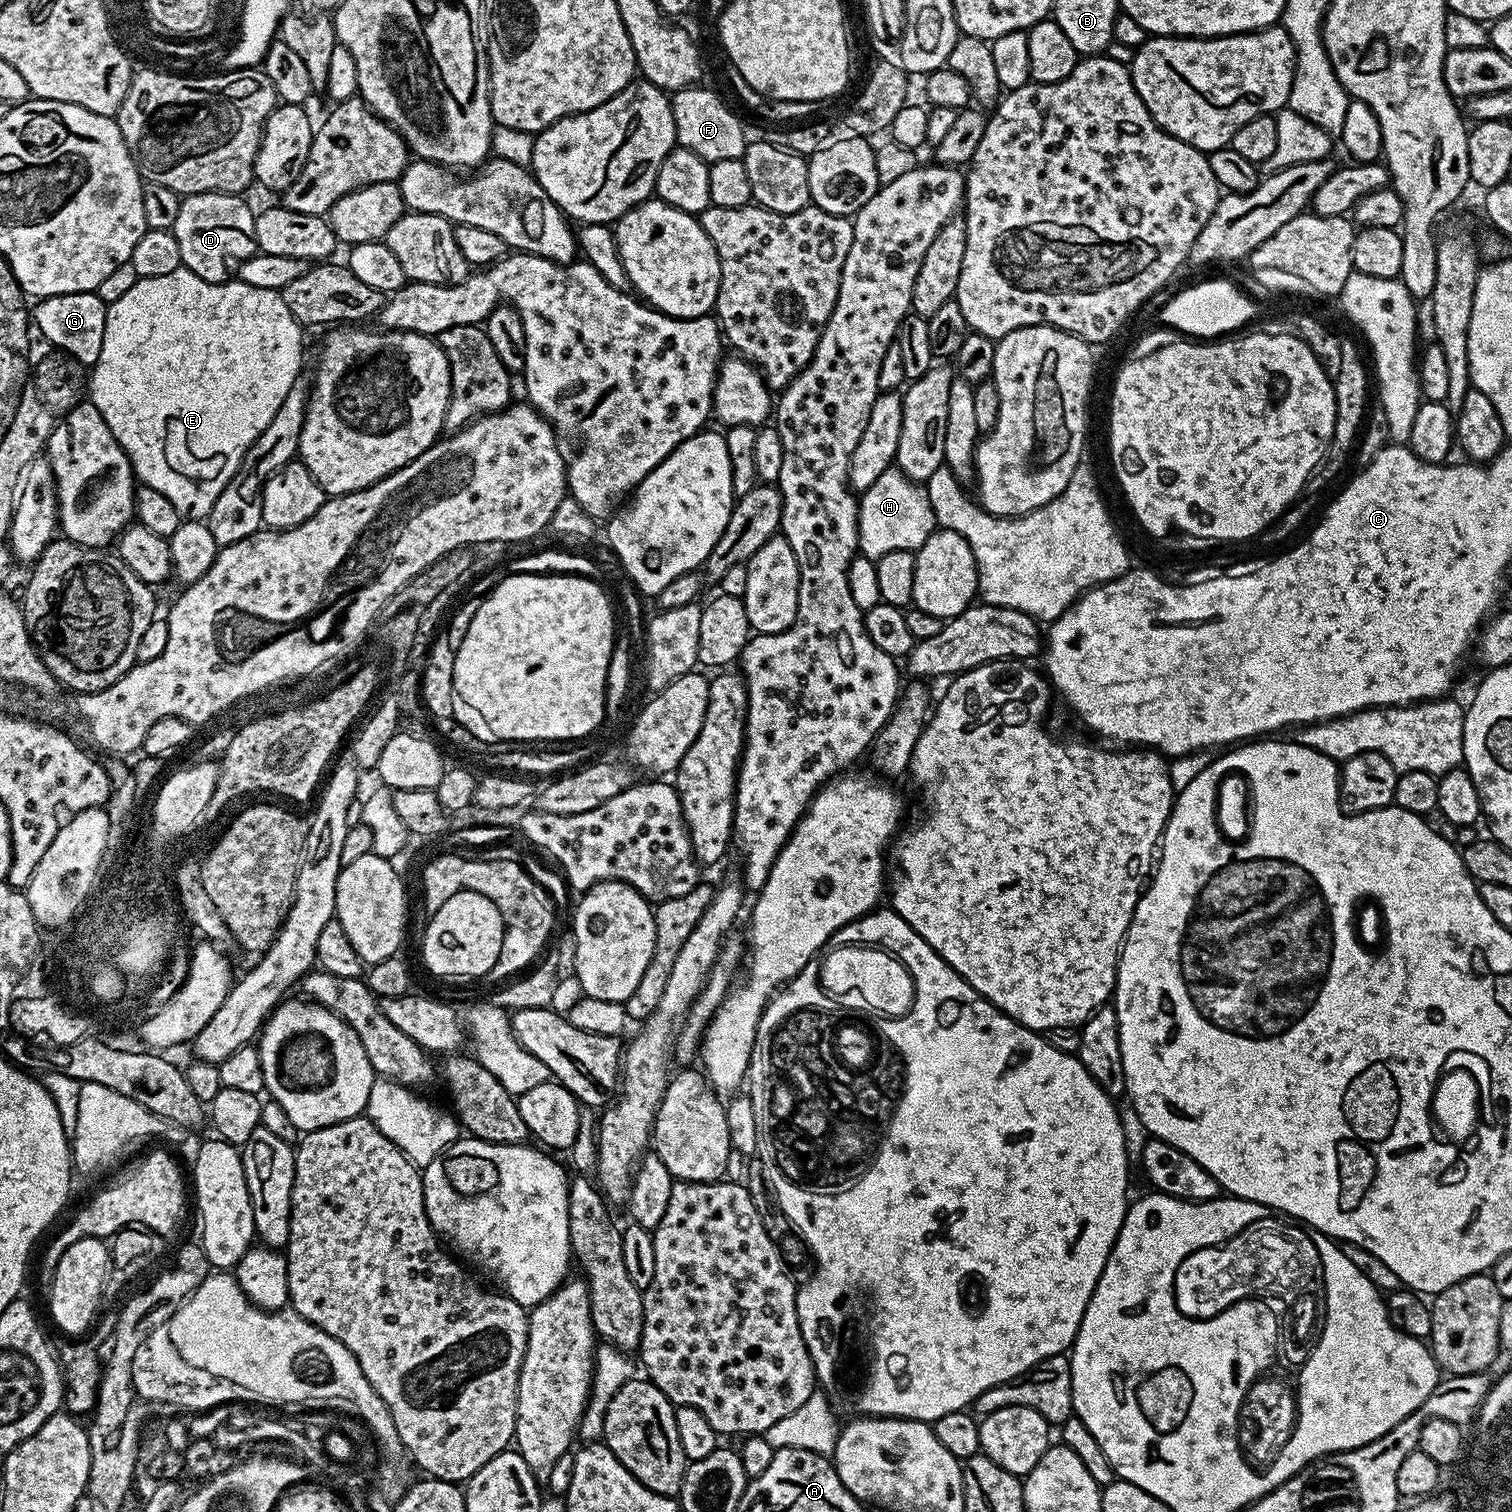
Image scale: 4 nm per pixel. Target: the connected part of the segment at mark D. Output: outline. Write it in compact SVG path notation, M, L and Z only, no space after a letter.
M203 192L181 199L178 218L174 218L170 230L178 242L181 265L198 274L198 278L211 284L223 284L229 279L230 266L256 255L256 212L244 199L234 192Z

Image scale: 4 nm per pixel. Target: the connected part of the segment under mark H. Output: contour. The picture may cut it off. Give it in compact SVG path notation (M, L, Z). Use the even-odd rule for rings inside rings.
M895 466L886 469L882 478L878 478L874 486L870 486L862 493L858 503L860 505L858 552L873 562L879 560L882 554L890 554L890 550L912 552L921 548L926 538L930 538L930 534L937 531L936 515L930 506L927 487L904 475Z

